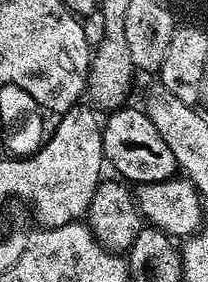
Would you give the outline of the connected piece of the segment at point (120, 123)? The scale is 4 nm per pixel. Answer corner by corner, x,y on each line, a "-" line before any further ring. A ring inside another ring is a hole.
130,107
115,108
107,115
110,116
107,120
105,117
102,124
102,154
105,163
109,167
111,164
123,181
134,186
175,179
179,166
172,150
168,150
168,142
164,142
160,130
152,126
141,107

